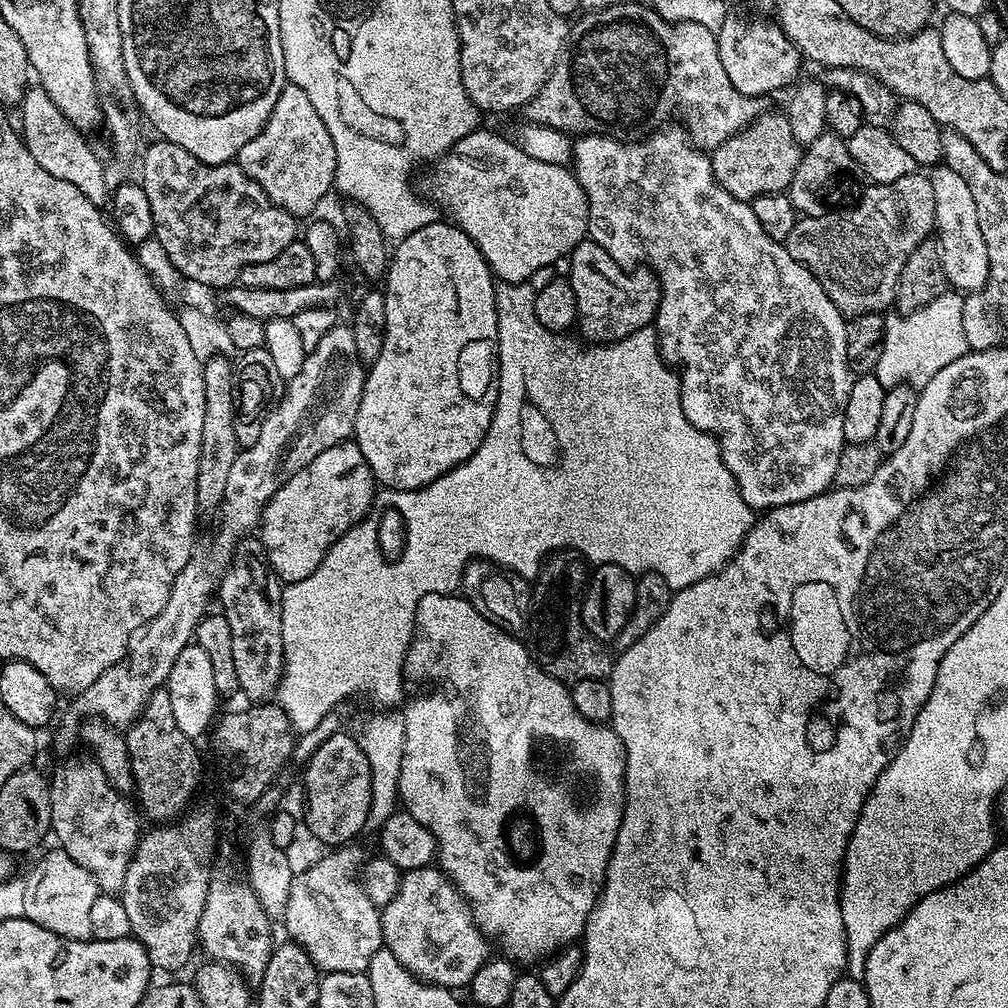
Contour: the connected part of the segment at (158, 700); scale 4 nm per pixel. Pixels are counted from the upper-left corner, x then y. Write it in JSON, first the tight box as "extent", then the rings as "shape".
{"extent":[126,690,200,822],"shape":[[[161,690],[152,695],[148,700],[148,705],[144,707],[144,711],[140,713],[140,717],[134,721],[133,724],[127,729],[126,739],[129,746],[129,756],[130,756],[130,766],[133,767],[133,782],[135,784],[134,796],[140,799],[138,801],[139,807],[142,809],[144,807],[144,812],[146,815],[152,819],[152,822],[172,822],[177,818],[185,815],[189,811],[192,799],[196,796],[196,791],[200,788],[200,752],[196,749],[197,741],[193,737],[182,734],[182,730],[178,730],[178,721],[174,718],[174,709],[170,707],[170,694],[166,690]]]}

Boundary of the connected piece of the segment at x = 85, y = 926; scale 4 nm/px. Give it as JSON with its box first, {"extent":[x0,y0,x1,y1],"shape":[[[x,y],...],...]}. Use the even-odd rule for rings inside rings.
{"extent":[24,850,101,940],"shape":[[[61,850],[48,852],[37,862],[36,869],[24,880],[24,907],[27,919],[34,923],[44,920],[44,928],[49,928],[51,932],[59,936],[67,936],[70,940],[91,940],[90,906],[94,906],[94,898],[101,895],[101,892],[92,874],[74,862],[68,854]]]}

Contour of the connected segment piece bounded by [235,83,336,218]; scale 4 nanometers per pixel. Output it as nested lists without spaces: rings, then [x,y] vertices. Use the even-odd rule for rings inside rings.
[[[285,83],[282,94],[278,94],[268,124],[273,127],[276,137],[271,140],[268,134],[264,134],[258,142],[246,142],[246,146],[238,150],[235,163],[251,180],[258,182],[258,186],[262,186],[269,200],[279,208],[297,218],[311,217],[311,212],[323,202],[328,191],[333,191],[336,182],[336,155],[330,130],[326,130],[326,122],[318,118],[318,110],[314,110],[302,86],[290,83]]]

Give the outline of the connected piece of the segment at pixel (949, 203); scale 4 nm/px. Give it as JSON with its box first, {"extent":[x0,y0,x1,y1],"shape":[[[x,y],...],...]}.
{"extent":[930,166,990,294],"shape":[[[936,166],[931,169],[930,179],[934,190],[934,225],[942,254],[942,270],[946,270],[949,285],[961,294],[976,294],[988,284],[990,274],[990,258],[986,254],[986,238],[982,238],[982,226],[978,226],[978,206],[974,206],[974,194],[970,194],[970,186],[954,169],[947,166]]]}

